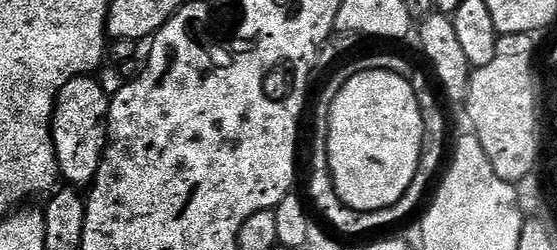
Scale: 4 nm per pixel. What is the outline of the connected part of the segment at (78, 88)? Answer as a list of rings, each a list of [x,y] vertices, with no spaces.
[[[82,76],[63,84],[53,103],[53,143],[57,168],[60,177],[74,188],[85,188],[93,183],[97,179],[99,164],[105,157],[111,98],[108,93],[105,95],[104,88],[95,79],[93,76]]]

